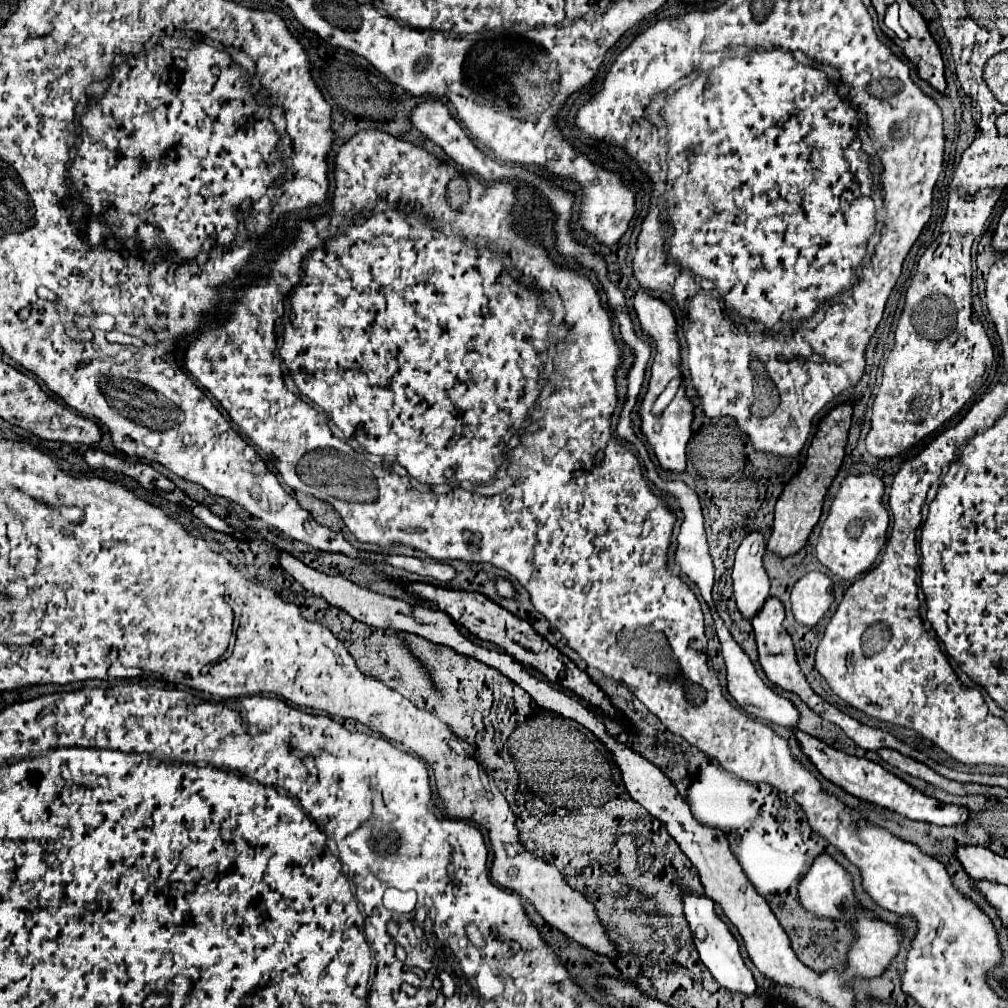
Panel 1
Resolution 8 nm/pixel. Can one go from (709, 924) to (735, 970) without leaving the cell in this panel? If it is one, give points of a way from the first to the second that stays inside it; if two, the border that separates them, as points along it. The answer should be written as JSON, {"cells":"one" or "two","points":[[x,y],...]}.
{"cells":"one","points":[[721,950]]}

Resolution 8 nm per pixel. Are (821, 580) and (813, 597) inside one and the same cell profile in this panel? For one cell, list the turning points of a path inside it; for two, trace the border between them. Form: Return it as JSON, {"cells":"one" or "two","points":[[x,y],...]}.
{"cells":"one","points":[[816,589]]}

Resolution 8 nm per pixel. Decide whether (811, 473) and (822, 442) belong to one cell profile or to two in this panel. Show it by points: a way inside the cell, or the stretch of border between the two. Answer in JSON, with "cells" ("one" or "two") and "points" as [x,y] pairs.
{"cells":"one","points":[[819,458]]}

